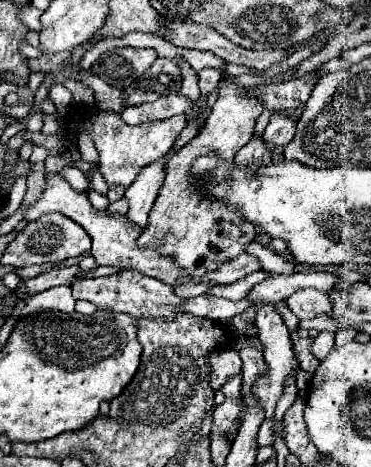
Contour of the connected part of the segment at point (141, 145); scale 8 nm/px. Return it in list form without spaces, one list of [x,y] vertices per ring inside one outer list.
[[[98,111],[96,121],[92,123],[92,127],[88,131],[90,131],[92,141],[99,153],[98,170],[106,179],[106,183],[108,185],[130,187],[144,165],[160,159],[160,155],[164,157],[172,149],[176,137],[184,129],[184,123],[186,123],[186,117],[184,115],[176,115],[176,117],[170,117],[170,119],[148,121],[148,123],[132,127],[132,125],[126,125],[120,119],[118,113]]]

